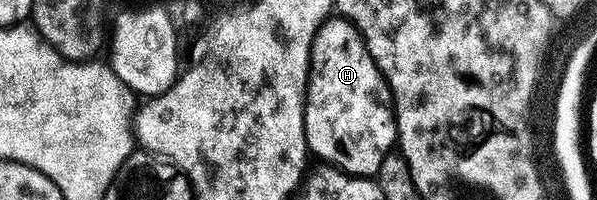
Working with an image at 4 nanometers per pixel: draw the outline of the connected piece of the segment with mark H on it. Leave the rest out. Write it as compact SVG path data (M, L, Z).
M328 17L311 45L307 102L303 105L307 148L324 163L357 178L378 175L381 160L397 142L395 108L387 79L377 68L359 29L348 18Z

